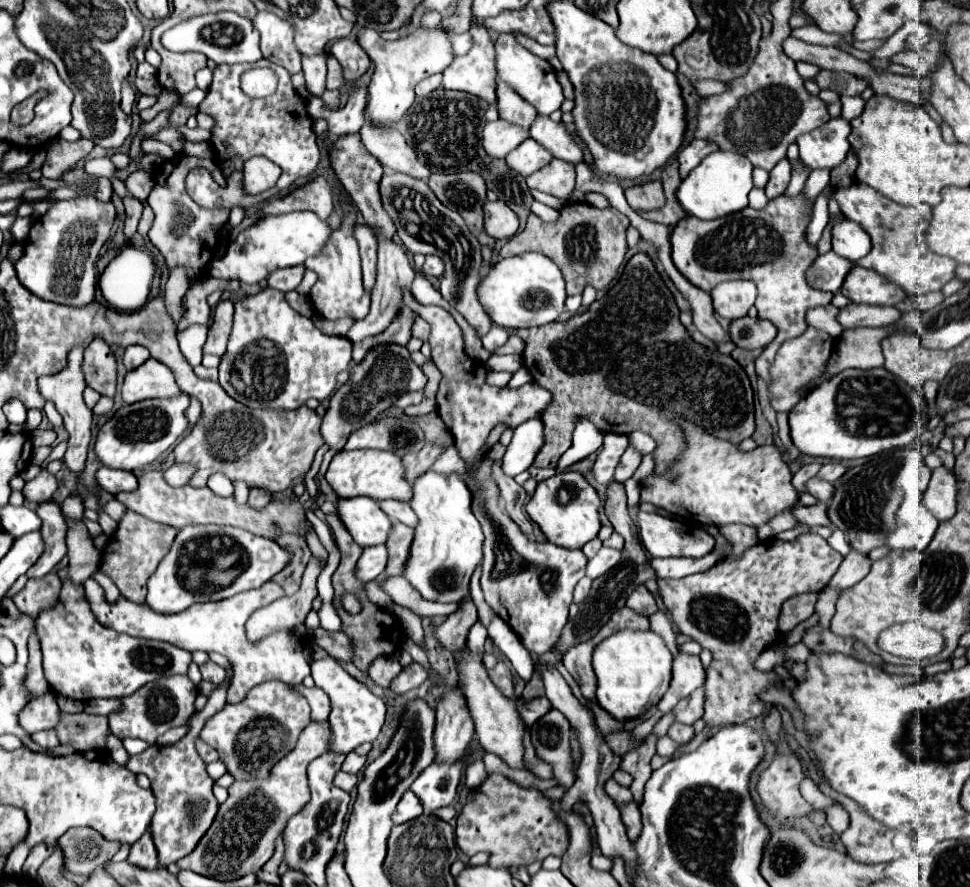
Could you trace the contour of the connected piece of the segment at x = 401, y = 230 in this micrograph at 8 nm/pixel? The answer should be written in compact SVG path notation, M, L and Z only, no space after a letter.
M402 173L384 175L380 181L380 193L382 193L384 209L392 217L396 225L396 235L402 239L404 247L410 253L438 255L444 261L446 269L442 275L440 293L458 313L464 315L464 319L482 337L492 325L488 313L484 311L478 299L478 285L482 281L480 277L482 247L478 239L468 231L468 225L464 223L464 219L456 211L444 207L424 181L414 179L410 175L402 175Z

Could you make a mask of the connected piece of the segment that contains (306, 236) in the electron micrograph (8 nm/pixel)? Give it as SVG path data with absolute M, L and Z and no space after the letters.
M312 211L270 215L242 231L236 241L230 243L226 255L208 265L208 273L216 279L238 279L240 283L248 285L260 283L274 269L304 265L306 259L318 257L332 237L332 231L332 225L326 219L312 215Z

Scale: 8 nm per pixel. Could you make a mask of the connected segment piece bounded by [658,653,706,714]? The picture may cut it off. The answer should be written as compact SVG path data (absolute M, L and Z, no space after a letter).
M678 653L674 657L670 689L660 699L658 709L664 711L664 714L668 713L678 703L678 699L686 699L694 689L702 687L704 683L706 683L706 669L704 669L700 657Z

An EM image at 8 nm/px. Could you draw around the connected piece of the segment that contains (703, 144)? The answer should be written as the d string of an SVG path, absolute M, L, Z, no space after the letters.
M694 139L688 147L684 147L678 153L678 163L680 163L680 175L686 179L688 173L710 153L714 153L718 149L716 143L712 141L704 141L704 139Z

